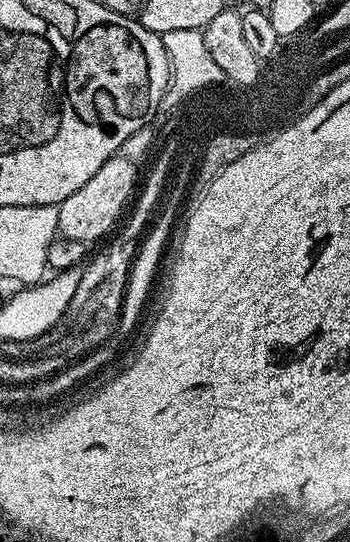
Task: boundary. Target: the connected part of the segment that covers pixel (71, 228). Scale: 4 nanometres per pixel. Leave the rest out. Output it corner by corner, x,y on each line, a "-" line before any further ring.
123,154
109,155
108,160
102,162
102,166
98,166
95,174
88,181
82,182
82,186
78,186
78,190
74,190
74,194
70,194
70,198
59,201
59,235
63,239
82,242
88,246
91,245
91,240
102,239
113,227
112,232
121,223
122,217
133,199
132,191
138,188
136,168
138,168
137,161
129,160

